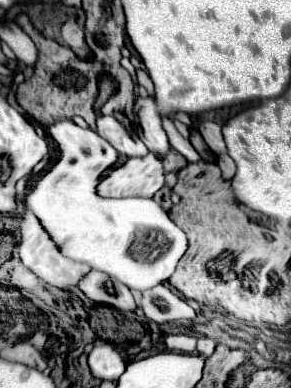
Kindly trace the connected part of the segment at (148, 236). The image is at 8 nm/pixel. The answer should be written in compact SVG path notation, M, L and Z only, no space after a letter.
M61 120L47 126L47 134L59 144L61 158L51 166L39 182L29 190L25 196L25 206L35 212L41 220L43 228L55 240L59 250L79 262L89 264L93 270L101 270L111 278L123 282L131 290L149 290L157 284L167 282L177 262L183 258L187 250L187 234L169 218L169 212L163 210L153 198L93 198L89 200L89 174L91 168L87 166L87 158L93 158L93 130L79 128L71 120Z

